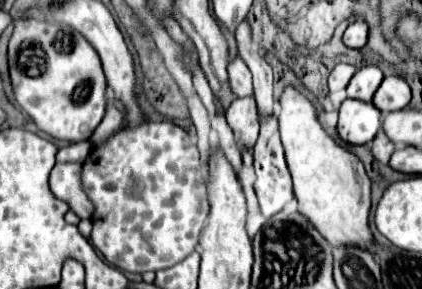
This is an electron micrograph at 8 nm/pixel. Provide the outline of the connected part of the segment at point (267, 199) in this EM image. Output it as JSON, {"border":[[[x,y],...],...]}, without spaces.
{"border":[[[271,116],[269,120],[261,122],[261,132],[259,138],[253,146],[253,164],[255,164],[255,194],[259,200],[259,208],[261,214],[271,218],[273,214],[277,214],[287,202],[293,200],[293,188],[291,188],[291,176],[285,164],[285,156],[283,156],[283,146],[279,140],[279,132],[277,132],[277,118]]]}

